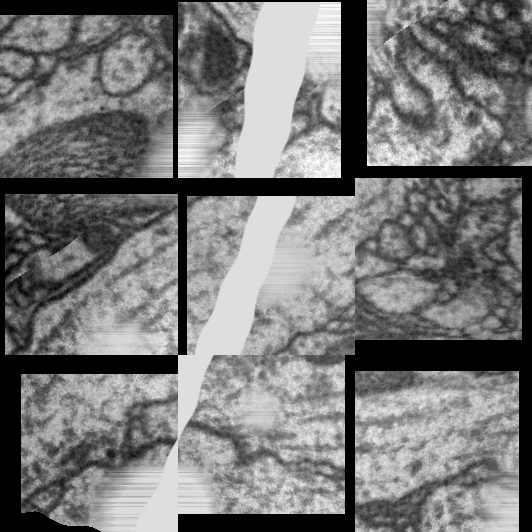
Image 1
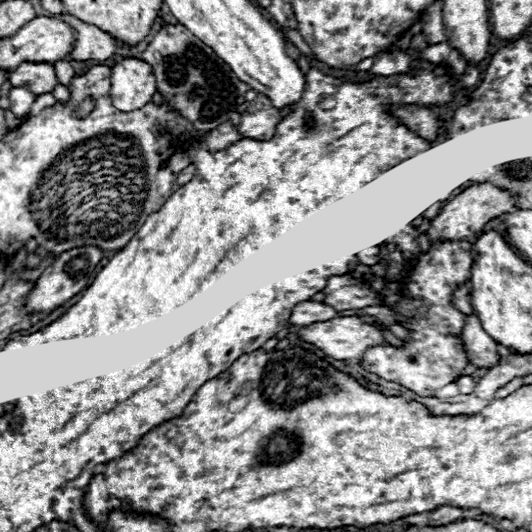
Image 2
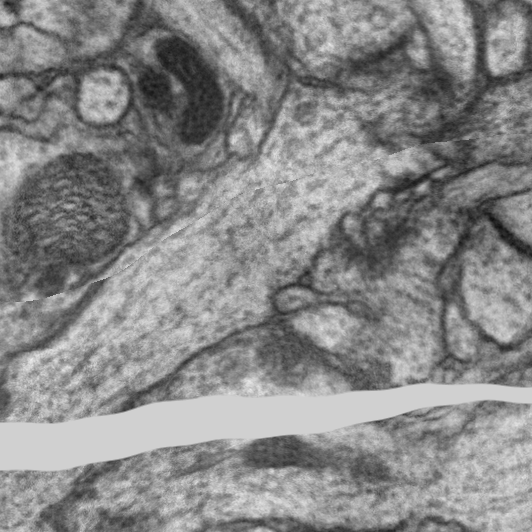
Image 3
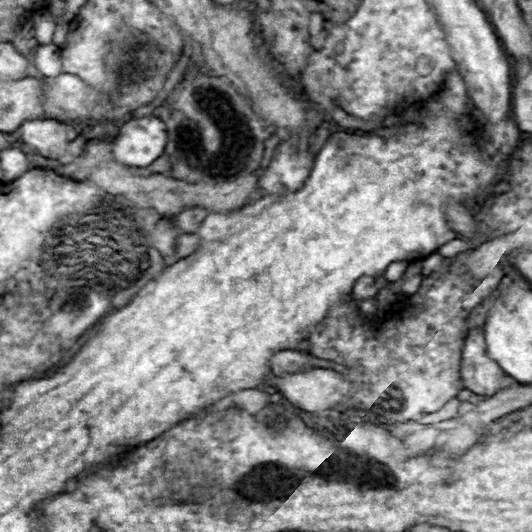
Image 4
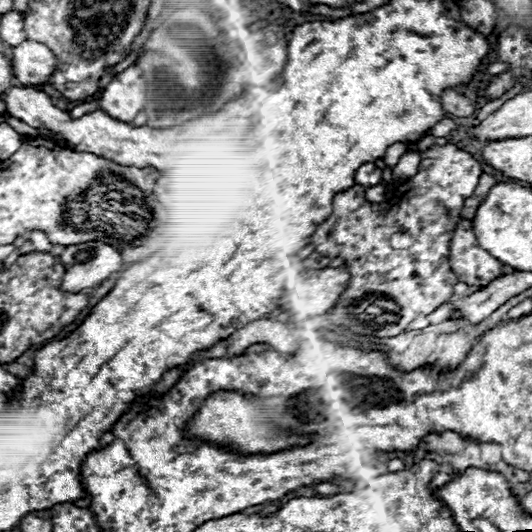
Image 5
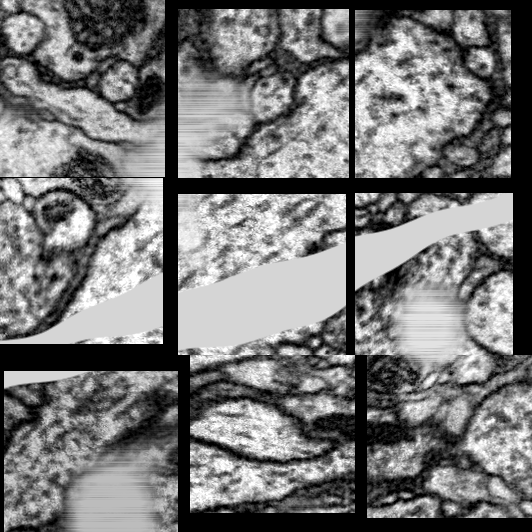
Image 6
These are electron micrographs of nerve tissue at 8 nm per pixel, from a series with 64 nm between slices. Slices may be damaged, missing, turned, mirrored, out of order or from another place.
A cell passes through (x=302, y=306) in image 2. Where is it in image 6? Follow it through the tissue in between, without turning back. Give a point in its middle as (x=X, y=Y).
(x=291, y=354)

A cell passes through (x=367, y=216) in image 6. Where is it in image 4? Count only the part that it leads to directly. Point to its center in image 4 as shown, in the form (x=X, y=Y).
(x=365, y=289)

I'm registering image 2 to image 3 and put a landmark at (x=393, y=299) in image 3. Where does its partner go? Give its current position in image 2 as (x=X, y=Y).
(x=408, y=313)

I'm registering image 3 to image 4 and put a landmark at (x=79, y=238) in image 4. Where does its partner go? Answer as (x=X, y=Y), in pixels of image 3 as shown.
(x=54, y=205)

